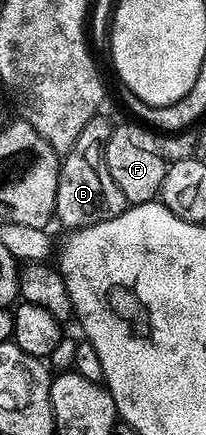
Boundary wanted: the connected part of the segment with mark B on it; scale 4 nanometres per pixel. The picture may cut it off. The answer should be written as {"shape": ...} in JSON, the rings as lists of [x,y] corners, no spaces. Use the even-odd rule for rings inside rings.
{"shape":[[[98,114],[83,126],[79,138],[75,138],[75,146],[64,153],[61,169],[57,179],[56,223],[61,223],[65,230],[76,230],[95,226],[99,222],[107,222],[126,210],[123,190],[115,186],[115,178],[111,178],[111,170],[105,165],[105,147],[111,138],[114,121],[109,121],[105,114]]]}

